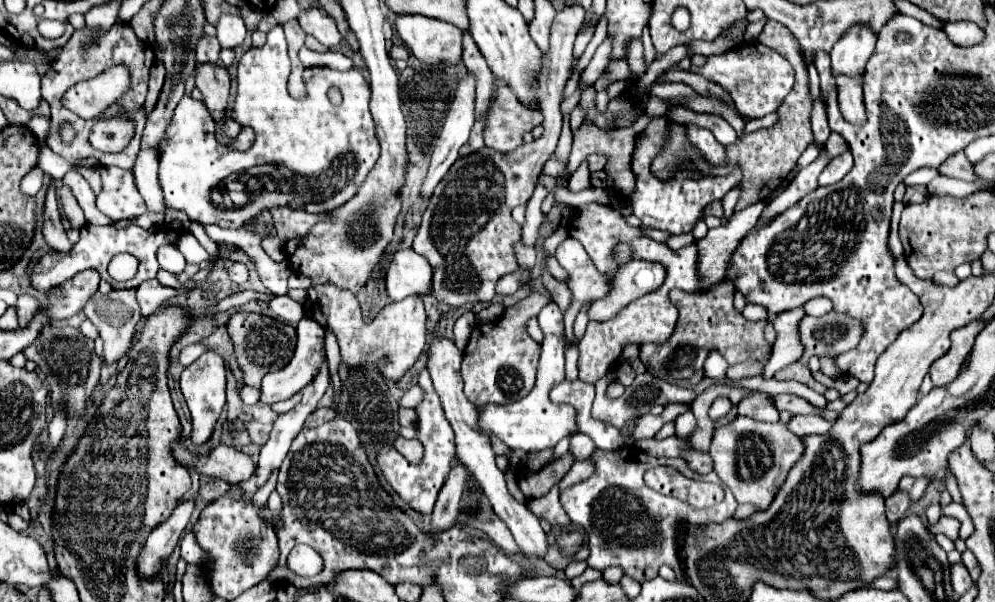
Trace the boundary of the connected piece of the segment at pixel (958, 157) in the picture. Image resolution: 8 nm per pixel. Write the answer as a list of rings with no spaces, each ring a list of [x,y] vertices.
[[[963,150],[955,152],[953,156],[949,156],[939,166],[939,174],[941,176],[949,176],[949,178],[959,178],[959,180],[979,180],[977,174],[973,172],[973,164],[967,160]]]

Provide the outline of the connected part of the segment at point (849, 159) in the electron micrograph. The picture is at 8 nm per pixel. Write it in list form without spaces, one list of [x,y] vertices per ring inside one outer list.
[[[845,152],[845,154],[833,158],[833,160],[825,166],[825,170],[821,172],[821,176],[819,176],[819,186],[831,186],[831,184],[839,182],[839,180],[851,170],[851,166],[853,166],[853,156],[851,156],[851,152]]]

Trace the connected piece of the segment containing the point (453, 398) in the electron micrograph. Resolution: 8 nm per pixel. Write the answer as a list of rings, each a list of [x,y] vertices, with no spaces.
[[[433,338],[431,348],[429,348],[429,362],[427,368],[431,372],[431,380],[433,386],[441,398],[445,416],[449,420],[449,424],[453,426],[455,432],[455,442],[457,442],[457,454],[459,460],[469,468],[469,472],[473,474],[473,478],[477,480],[477,484],[483,488],[483,494],[489,498],[495,514],[509,526],[511,534],[515,536],[517,546],[523,552],[523,558],[527,564],[535,564],[537,562],[537,554],[545,554],[547,552],[547,540],[545,540],[545,532],[539,524],[539,518],[521,502],[517,502],[509,490],[507,490],[507,482],[505,482],[505,474],[495,466],[495,452],[491,448],[491,440],[489,436],[485,436],[481,432],[481,428],[477,428],[477,410],[475,406],[467,400],[467,396],[463,394],[463,380],[461,380],[461,350],[447,338]]]

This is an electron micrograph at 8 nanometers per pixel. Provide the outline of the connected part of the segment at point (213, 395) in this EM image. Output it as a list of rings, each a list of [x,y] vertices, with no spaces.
[[[203,352],[191,366],[187,366],[181,372],[179,384],[181,384],[181,392],[185,396],[185,402],[189,406],[189,412],[191,412],[191,424],[193,424],[191,442],[195,446],[201,446],[211,438],[215,424],[219,420],[219,414],[225,406],[225,364],[223,364],[223,358],[215,352]]]

